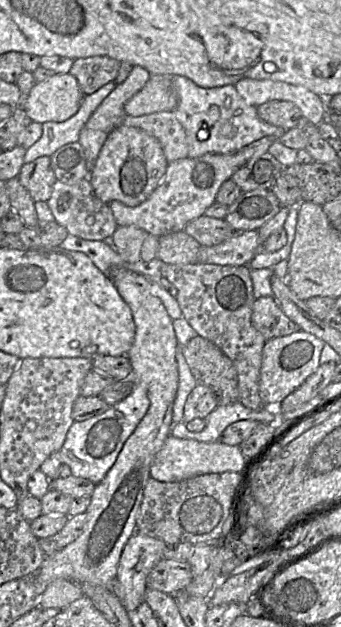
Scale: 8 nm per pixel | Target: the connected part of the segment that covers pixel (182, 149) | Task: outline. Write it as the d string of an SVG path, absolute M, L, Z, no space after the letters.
M161 111L140 116L126 114L121 125L139 128L155 137L168 163L188 157L186 133L173 111Z

